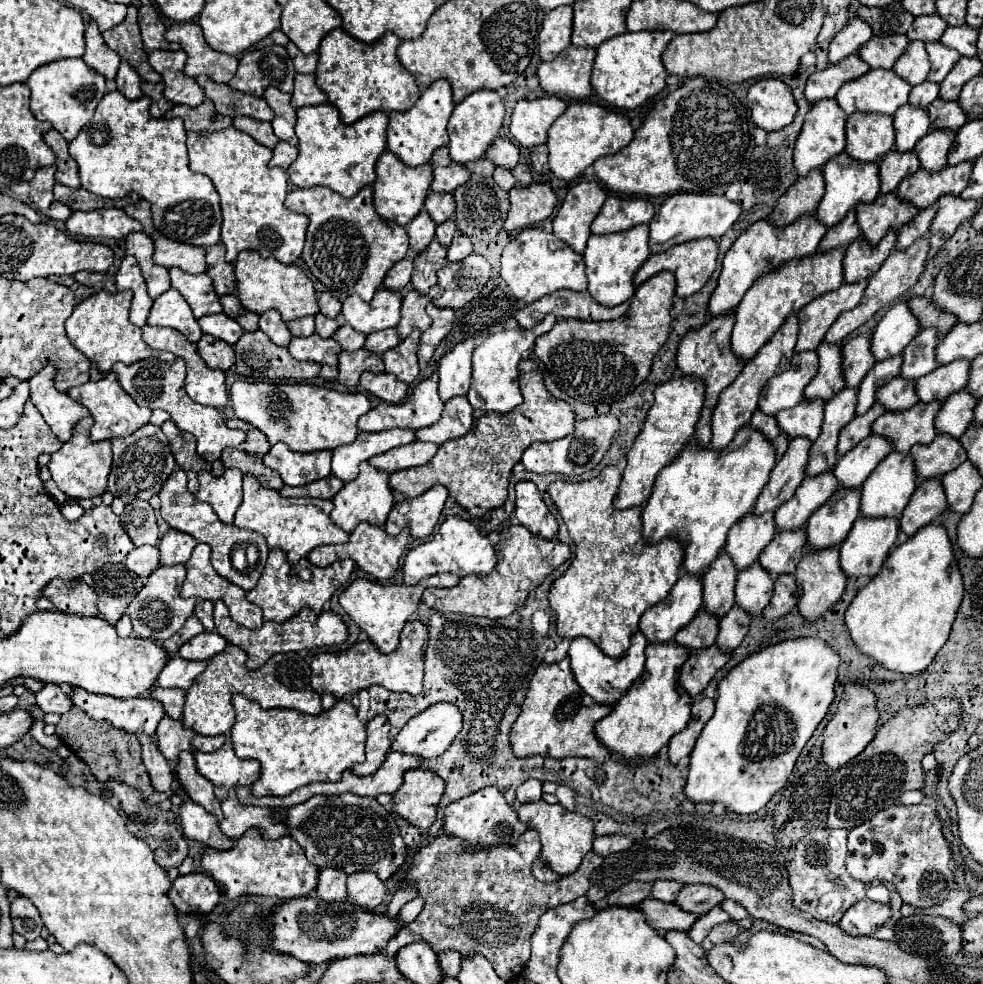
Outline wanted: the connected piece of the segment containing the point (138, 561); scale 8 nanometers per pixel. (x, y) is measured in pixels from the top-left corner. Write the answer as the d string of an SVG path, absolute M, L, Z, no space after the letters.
M156 546L134 548L128 552L124 564L138 576L150 576L150 572L158 568L158 548Z

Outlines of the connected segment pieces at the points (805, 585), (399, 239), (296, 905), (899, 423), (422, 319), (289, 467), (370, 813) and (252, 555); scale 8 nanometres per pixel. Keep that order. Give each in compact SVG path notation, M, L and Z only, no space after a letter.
M828 548L826 552L806 552L804 558L798 562L796 566L796 582L800 588L798 594L798 612L806 622L814 622L818 618L822 618L834 602L840 600L840 596L844 594L844 586L846 586L846 576L840 572L840 564L838 564L838 556L840 556L840 548Z
M322 186L308 190L296 188L286 196L284 204L310 218L302 260L326 288L336 290L342 296L356 292L364 302L370 302L382 286L386 272L408 252L406 230L376 214L370 186L362 188L354 198L344 198Z
M320 898L288 900L280 904L270 916L274 950L292 954L306 964L320 964L332 958L348 958L354 954L374 954L382 950L390 936L396 934L400 924L394 918L382 914L370 914L368 910L344 900L324 902Z
M918 402L906 412L884 412L872 424L872 432L890 440L896 452L908 454L914 444L930 444L936 438L934 416L938 410L940 402Z
M434 286L428 294L418 294L416 290L410 290L402 298L402 318L396 326L398 336L406 338L414 328L418 330L428 330L432 320L426 314L426 306L432 302L432 298L438 294L438 286Z
M278 442L274 444L268 454L262 458L262 462L276 470L284 484L288 486L304 486L308 482L326 478L330 474L330 450L320 450L314 454L302 454L292 452L286 444Z
M348 792L342 796L312 796L310 800L292 806L290 810L280 810L280 814L282 820L286 820L290 836L304 848L306 858L316 868L338 868L346 874L374 872L380 880L388 880L404 864L406 846L396 826L396 814L382 808L374 798L362 798Z
M184 470L172 472L158 496L162 500L160 514L170 524L170 528L186 532L186 534L194 536L198 542L206 542L206 544L210 544L210 548L214 548L212 550L212 566L222 578L226 578L228 582L232 582L244 590L252 590L258 584L260 574L266 566L266 558L268 558L268 546L266 546L264 536L260 536L258 532L252 532L252 530L242 530L234 524L228 526L228 524L220 522L208 504L198 502L188 492Z

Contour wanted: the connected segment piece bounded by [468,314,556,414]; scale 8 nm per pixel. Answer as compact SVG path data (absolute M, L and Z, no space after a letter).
M548 314L544 316L544 320L534 328L534 330L502 330L496 332L492 336L488 336L476 350L474 350L474 358L472 358L472 386L468 392L468 400L472 404L474 410L482 410L482 412L510 412L512 408L516 408L522 402L522 394L518 388L518 362L522 360L522 352L530 350L536 342L538 336L550 332L550 328L554 326L556 316Z

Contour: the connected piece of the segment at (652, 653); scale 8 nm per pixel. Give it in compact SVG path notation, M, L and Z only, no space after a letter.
M670 642L670 644L648 644L646 648L646 666L642 676L636 680L636 684L616 702L616 706L612 708L612 712L602 718L596 724L596 738L612 752L618 754L620 760L650 760L654 758L662 746L666 746L670 742L670 738L678 732L682 732L690 720L690 704L692 698L682 690L682 686L678 684L678 672L682 668L682 664L688 660L688 652L686 648Z

